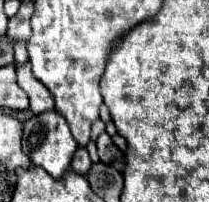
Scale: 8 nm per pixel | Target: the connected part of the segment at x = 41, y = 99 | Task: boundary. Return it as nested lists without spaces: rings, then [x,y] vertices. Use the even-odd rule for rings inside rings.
[[[30,64],[20,66],[16,72],[18,72],[18,84],[20,84],[20,88],[30,98],[30,110],[32,110],[32,114],[38,116],[38,114],[42,114],[46,110],[52,110],[54,108],[54,98],[52,98],[50,90],[32,76]]]

